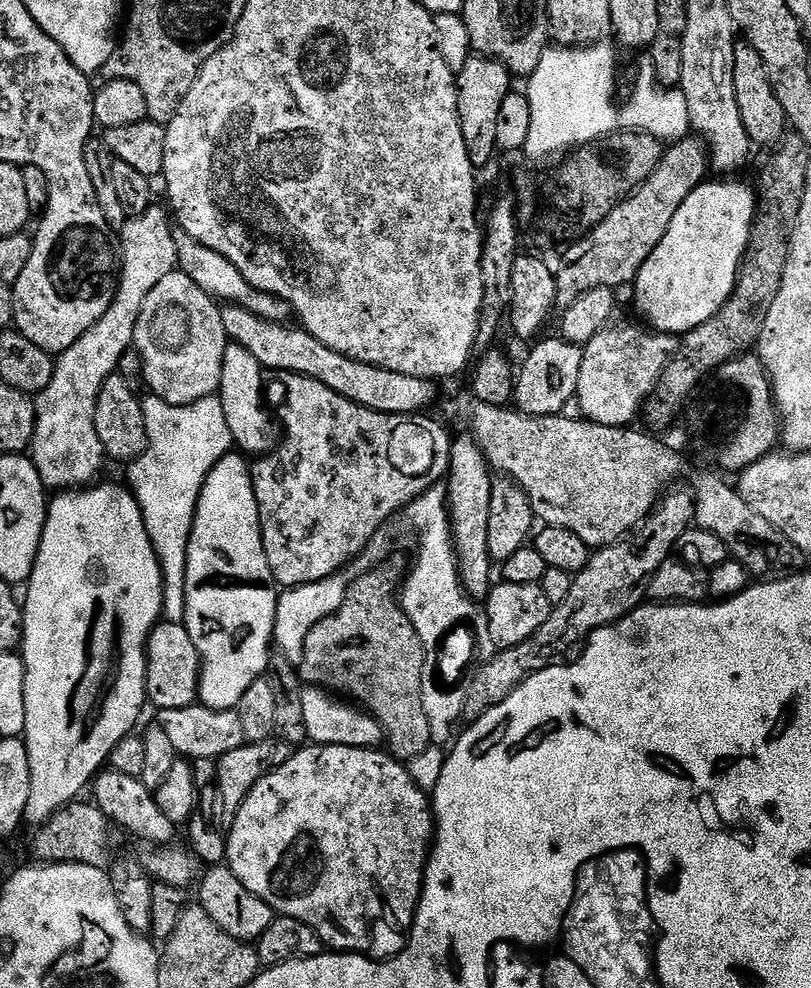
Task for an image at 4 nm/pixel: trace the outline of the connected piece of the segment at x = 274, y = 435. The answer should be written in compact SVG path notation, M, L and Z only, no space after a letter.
M229 342L222 358L222 378L218 395L222 402L222 411L226 414L226 426L230 426L233 445L252 458L275 452L282 439L277 421L275 424L271 414L264 409L264 376L265 369L260 367L258 358L254 358L250 350Z

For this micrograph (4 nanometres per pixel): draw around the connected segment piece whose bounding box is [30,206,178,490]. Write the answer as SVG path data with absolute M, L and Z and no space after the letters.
M153 206L142 214L125 219L123 228L118 232L118 251L120 254L120 285L116 291L114 302L94 326L70 350L59 353L56 360L54 378L50 378L50 386L42 390L36 397L36 425L34 426L34 438L30 449L32 465L38 470L45 489L48 490L75 490L91 485L97 479L96 476L106 465L104 447L98 438L98 430L94 422L98 394L106 382L119 369L122 354L126 354L128 348L133 347L136 339L136 327L138 326L138 314L142 314L142 306L146 298L166 274L177 271L178 253L176 250L176 232L174 220L167 207Z

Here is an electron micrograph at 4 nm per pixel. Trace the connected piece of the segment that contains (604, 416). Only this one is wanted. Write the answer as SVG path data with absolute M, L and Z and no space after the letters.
M613 318L608 324L598 330L588 344L583 345L582 374L578 377L578 390L576 400L585 417L595 424L627 428L633 423L632 419L641 415L642 409L655 393L660 383L664 368L669 360L676 355L678 340L675 335L667 332L657 332L643 323L635 324L632 320L619 320Z

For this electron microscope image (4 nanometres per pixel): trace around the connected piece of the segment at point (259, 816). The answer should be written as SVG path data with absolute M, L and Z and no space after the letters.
M317 744L293 751L286 763L256 783L254 790L246 794L242 806L232 817L230 821L232 829L227 829L226 832L228 841L226 867L232 871L234 878L238 878L238 882L242 882L242 886L246 886L246 890L250 890L250 894L258 894L258 898L267 902L272 907L273 913L298 918L298 922L306 922L306 926L310 926L310 930L314 930L318 938L322 938L324 945L332 950L346 953L363 949L369 943L368 935L370 938L377 927L376 916L384 915L390 920L388 922L396 926L411 925L416 919L420 892L424 889L424 867L428 864L428 854L434 843L434 813L429 793L427 791L424 793L416 785L415 778L404 768L407 767L401 761L380 748Z

